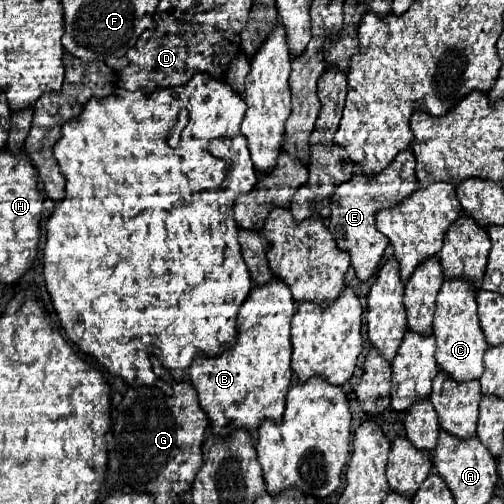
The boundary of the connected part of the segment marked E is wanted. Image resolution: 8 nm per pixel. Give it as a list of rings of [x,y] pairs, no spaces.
[[[402,151],[390,167],[382,173],[368,177],[368,175],[354,175],[352,181],[336,187],[332,197],[332,215],[330,215],[330,233],[338,245],[338,249],[348,251],[352,257],[352,267],[360,281],[368,281],[380,267],[384,251],[388,247],[388,239],[376,229],[376,211],[380,207],[392,207],[404,201],[412,191],[418,189],[416,173],[414,173],[414,155],[412,151]]]

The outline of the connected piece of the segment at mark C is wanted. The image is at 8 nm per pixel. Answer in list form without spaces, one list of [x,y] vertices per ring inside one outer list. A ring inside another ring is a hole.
[[[452,279],[444,281],[442,289],[436,299],[436,311],[434,311],[434,337],[438,343],[436,349],[436,361],[448,377],[454,381],[472,381],[480,379],[484,373],[484,351],[488,349],[488,343],[480,331],[478,325],[478,313],[476,313],[476,293],[472,291],[470,283],[464,283],[464,279]]]

